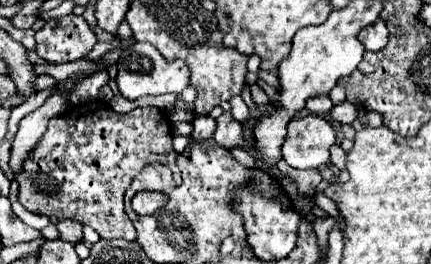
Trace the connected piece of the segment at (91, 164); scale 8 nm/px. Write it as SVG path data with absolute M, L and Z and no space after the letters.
M102 101L76 105L74 113L48 121L48 129L36 143L36 149L24 159L24 167L16 177L20 185L18 201L30 213L46 215L52 223L70 219L80 225L90 225L102 239L134 241L136 229L124 213L124 191L146 165L160 163L160 155L168 151L174 151L170 123L156 107L138 107L126 115L118 115Z

